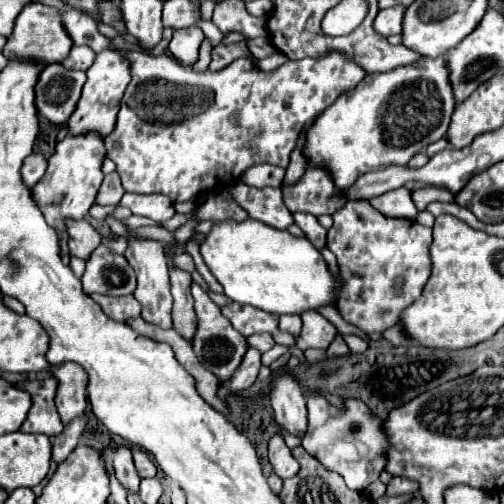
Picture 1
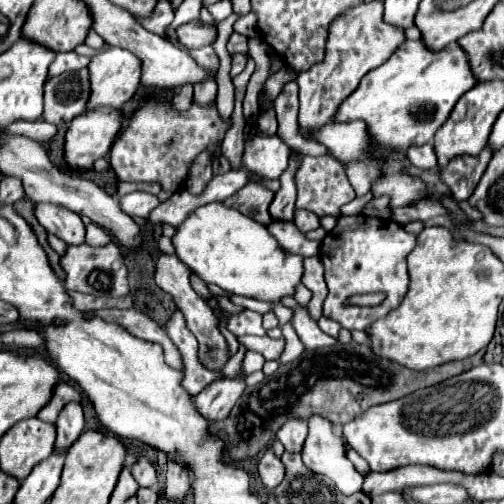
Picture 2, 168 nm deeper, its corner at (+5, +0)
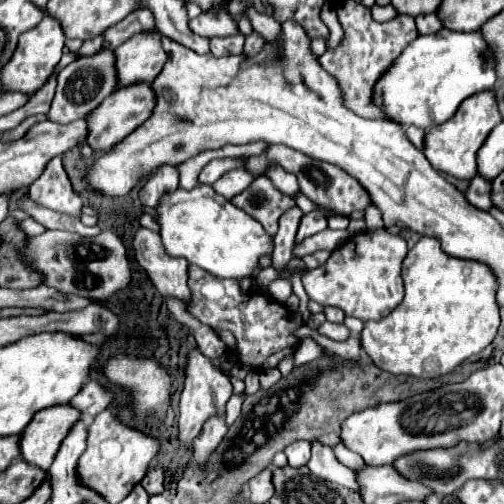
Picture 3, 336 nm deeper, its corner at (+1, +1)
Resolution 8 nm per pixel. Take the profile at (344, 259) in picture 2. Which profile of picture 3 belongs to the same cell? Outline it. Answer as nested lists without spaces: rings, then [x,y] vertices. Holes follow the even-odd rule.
[[[384,227],[372,233],[362,231],[352,235],[344,247],[340,245],[324,265],[308,269],[302,275],[304,289],[308,297],[324,307],[340,307],[348,317],[360,321],[386,317],[404,297],[402,281],[402,259],[408,253],[404,237],[388,233]]]

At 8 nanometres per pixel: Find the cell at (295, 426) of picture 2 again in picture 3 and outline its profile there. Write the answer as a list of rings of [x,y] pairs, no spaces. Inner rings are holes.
[[[298,439],[292,445],[286,447],[286,457],[288,457],[288,465],[292,467],[302,467],[308,463],[310,459],[310,441],[306,439]]]

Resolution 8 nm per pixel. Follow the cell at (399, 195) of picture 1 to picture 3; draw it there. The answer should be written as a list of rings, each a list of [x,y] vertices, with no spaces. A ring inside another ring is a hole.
[[[442,29],[440,33],[418,37],[378,79],[372,103],[402,127],[414,125],[432,129],[448,121],[466,97],[494,87],[496,73],[492,71],[492,59],[488,57],[492,57],[492,53],[478,31],[458,33]]]

